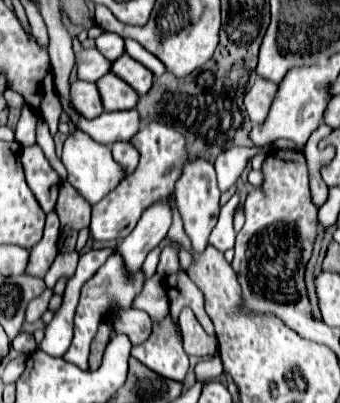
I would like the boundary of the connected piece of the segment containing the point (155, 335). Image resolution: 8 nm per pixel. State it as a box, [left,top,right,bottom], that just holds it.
[131,316,189,382]

